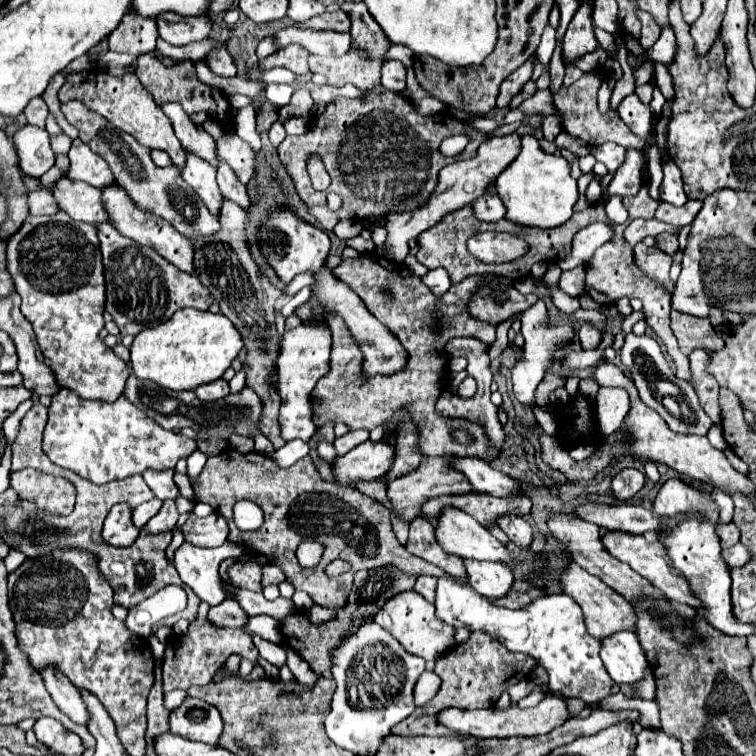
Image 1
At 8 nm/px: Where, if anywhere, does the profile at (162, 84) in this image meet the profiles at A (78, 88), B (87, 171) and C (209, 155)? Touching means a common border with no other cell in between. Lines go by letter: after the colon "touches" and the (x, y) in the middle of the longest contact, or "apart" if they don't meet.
A: touches (147, 90)
B: apart
C: touches (177, 103)

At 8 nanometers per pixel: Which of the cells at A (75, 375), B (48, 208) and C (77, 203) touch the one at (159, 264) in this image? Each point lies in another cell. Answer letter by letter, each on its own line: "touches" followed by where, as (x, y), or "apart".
A: touches (103, 267)
B: apart
C: touches (104, 223)

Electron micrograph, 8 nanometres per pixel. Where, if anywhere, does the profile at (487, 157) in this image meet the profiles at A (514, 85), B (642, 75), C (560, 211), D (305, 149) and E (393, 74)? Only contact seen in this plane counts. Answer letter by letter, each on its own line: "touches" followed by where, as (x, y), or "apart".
A: apart
B: apart
C: touches (512, 161)
D: touches (437, 180)
E: apart

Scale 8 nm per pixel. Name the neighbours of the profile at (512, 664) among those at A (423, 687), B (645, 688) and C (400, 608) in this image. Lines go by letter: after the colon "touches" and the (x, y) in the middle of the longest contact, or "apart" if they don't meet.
A: touches (437, 690)
B: apart
C: touches (446, 653)

